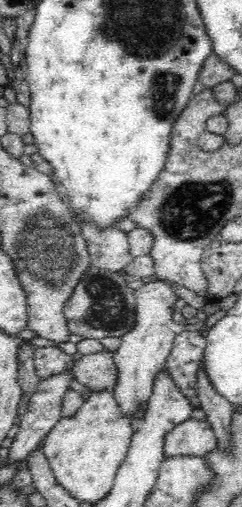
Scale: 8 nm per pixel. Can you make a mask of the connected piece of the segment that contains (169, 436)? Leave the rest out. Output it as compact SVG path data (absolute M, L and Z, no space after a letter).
M193 418L176 424L164 437L164 454L195 455L204 457L213 448L218 447L215 431L211 423Z

